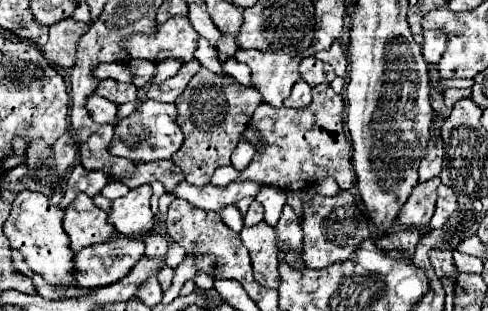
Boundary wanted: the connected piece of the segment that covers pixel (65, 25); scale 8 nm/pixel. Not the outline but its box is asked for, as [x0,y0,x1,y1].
[42,18,88,68]

